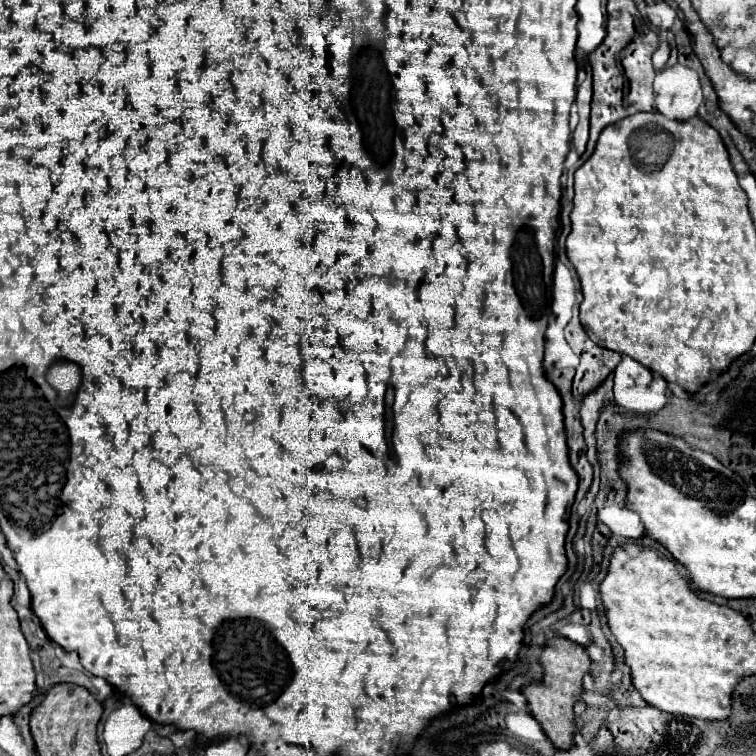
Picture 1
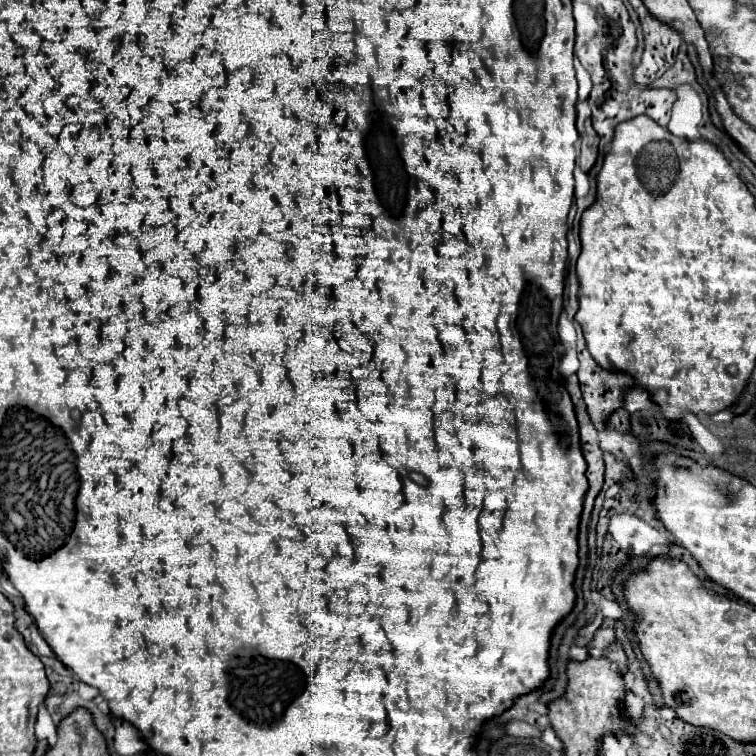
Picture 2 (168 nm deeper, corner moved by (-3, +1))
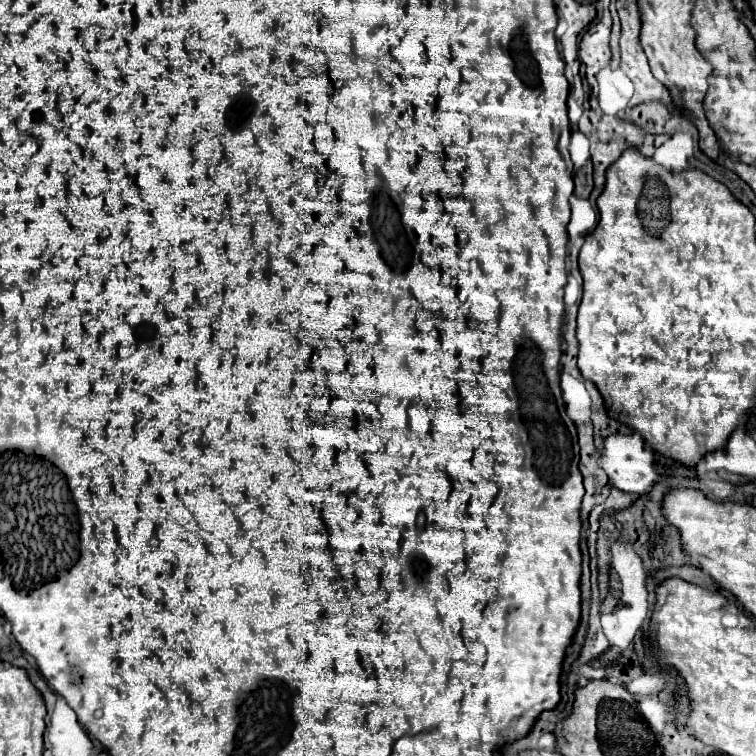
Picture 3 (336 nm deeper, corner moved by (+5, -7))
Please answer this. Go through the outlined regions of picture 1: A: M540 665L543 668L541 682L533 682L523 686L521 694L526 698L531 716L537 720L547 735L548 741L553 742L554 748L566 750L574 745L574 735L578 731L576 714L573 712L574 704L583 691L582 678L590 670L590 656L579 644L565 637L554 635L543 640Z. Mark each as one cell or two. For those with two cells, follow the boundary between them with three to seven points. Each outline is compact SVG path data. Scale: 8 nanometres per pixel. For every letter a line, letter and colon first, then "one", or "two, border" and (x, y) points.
A: one

